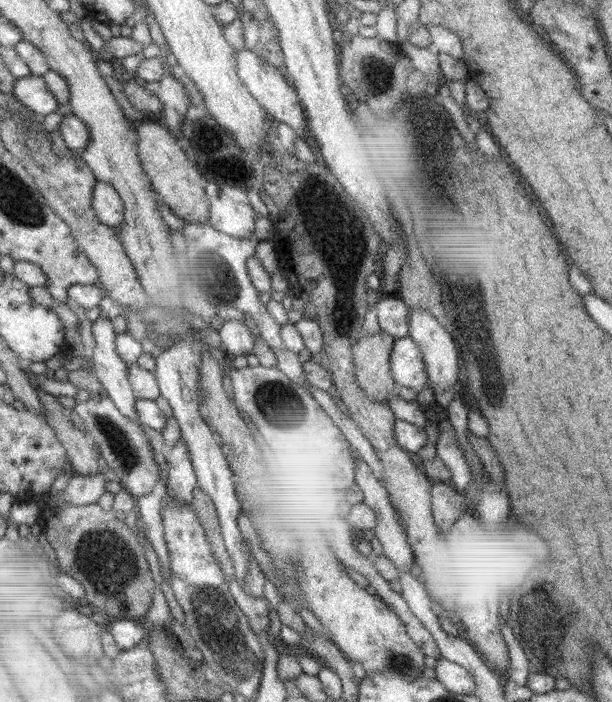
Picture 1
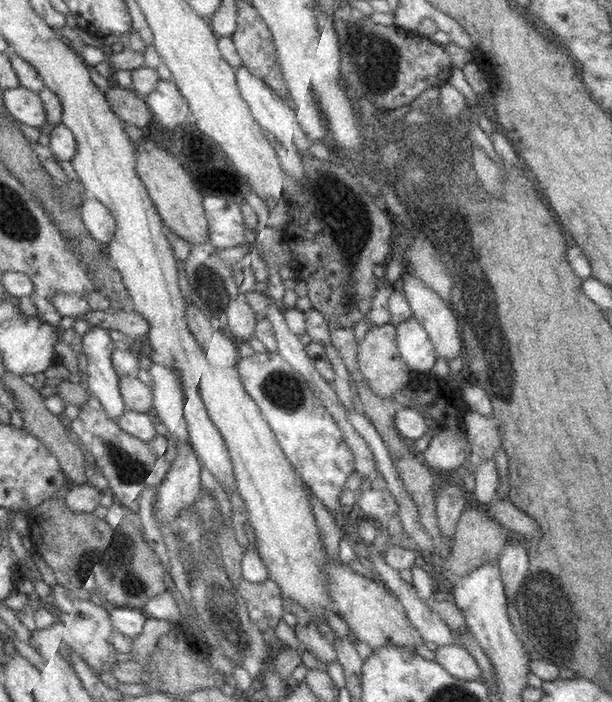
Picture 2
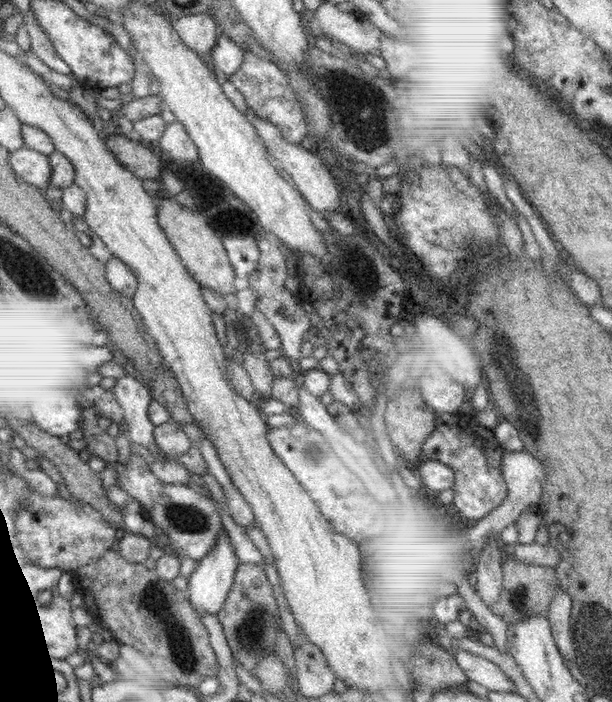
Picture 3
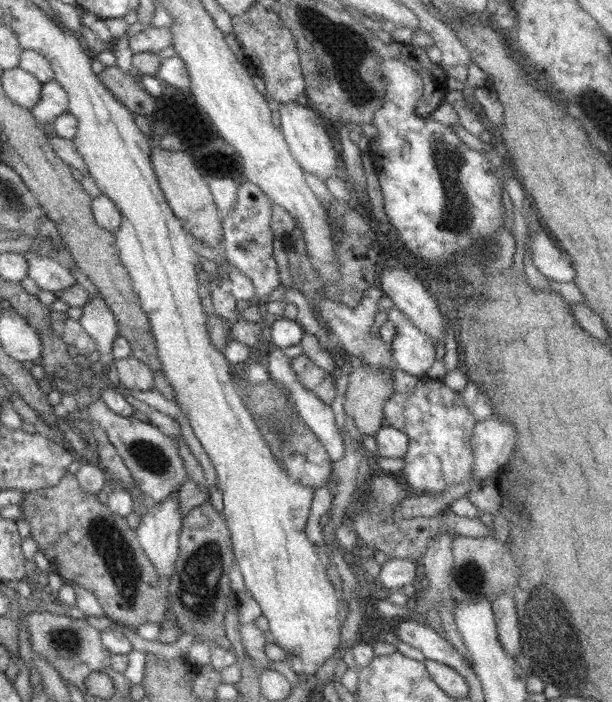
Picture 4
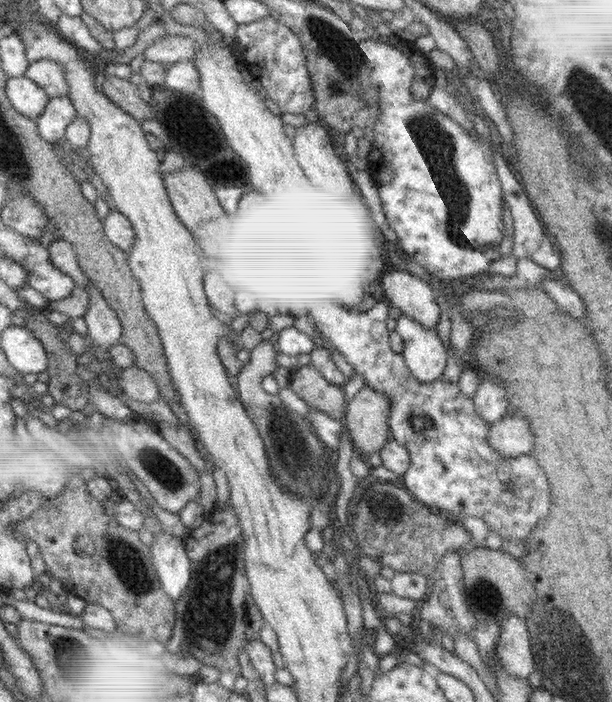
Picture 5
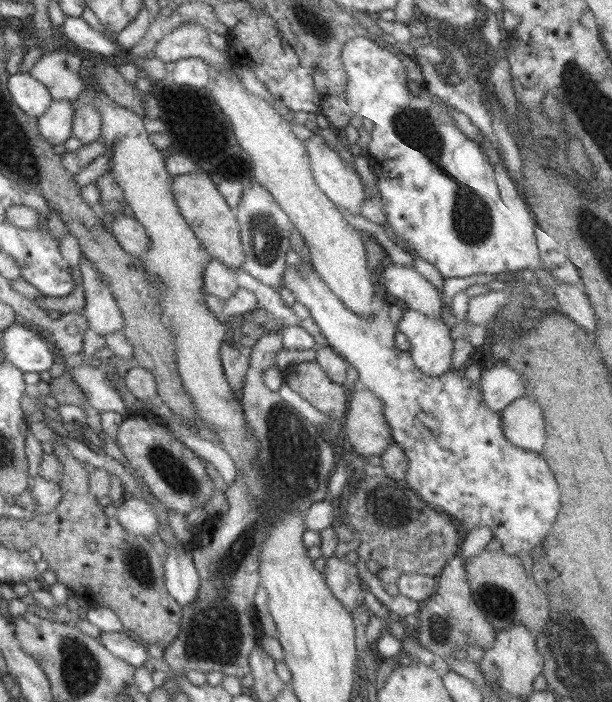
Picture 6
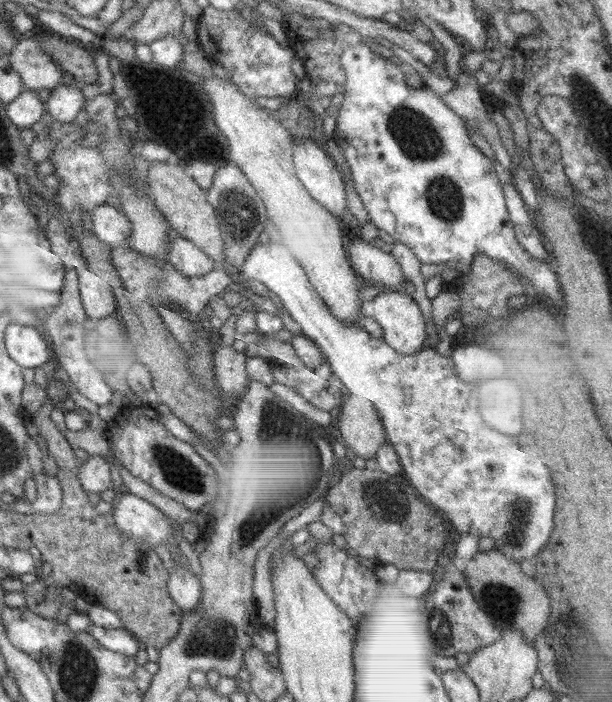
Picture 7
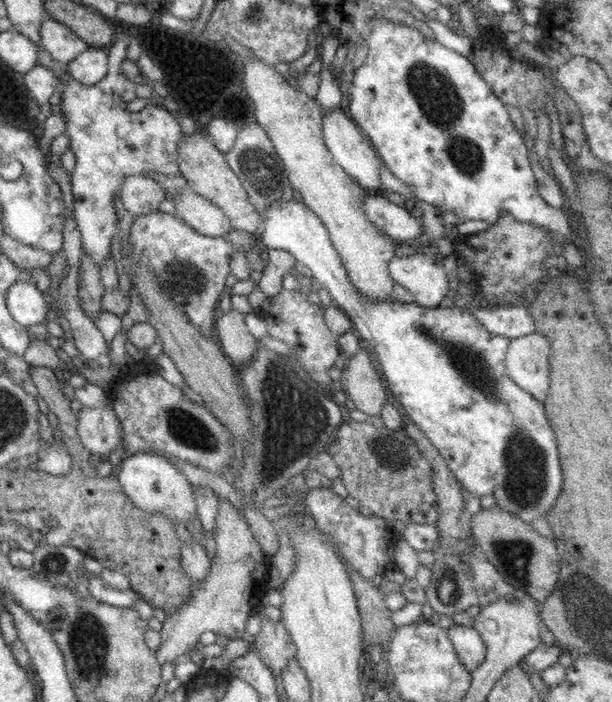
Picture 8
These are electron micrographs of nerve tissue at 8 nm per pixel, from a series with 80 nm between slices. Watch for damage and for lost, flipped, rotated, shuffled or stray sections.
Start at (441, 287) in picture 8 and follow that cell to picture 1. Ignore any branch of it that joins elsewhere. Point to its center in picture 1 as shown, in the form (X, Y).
(406, 366)

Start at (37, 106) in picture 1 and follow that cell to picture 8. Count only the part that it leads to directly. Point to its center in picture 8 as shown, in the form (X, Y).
(16, 51)

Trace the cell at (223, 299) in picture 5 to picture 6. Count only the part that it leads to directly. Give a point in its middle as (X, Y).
(216, 279)

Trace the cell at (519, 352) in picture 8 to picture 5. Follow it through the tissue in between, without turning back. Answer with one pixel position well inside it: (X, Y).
(513, 436)

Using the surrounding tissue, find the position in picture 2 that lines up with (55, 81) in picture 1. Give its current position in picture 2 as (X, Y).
(49, 95)

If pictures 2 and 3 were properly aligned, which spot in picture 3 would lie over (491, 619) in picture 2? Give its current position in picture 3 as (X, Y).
(543, 659)

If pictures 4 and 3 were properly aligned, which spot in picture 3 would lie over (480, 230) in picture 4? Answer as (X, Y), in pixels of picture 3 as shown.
(497, 259)

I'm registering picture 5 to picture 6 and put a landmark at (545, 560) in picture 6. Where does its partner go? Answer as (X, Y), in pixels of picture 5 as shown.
(540, 561)

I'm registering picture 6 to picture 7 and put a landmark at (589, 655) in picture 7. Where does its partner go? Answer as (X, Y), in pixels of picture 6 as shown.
(591, 660)

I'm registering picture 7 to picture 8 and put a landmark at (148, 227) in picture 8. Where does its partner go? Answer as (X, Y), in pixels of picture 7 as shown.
(123, 260)

